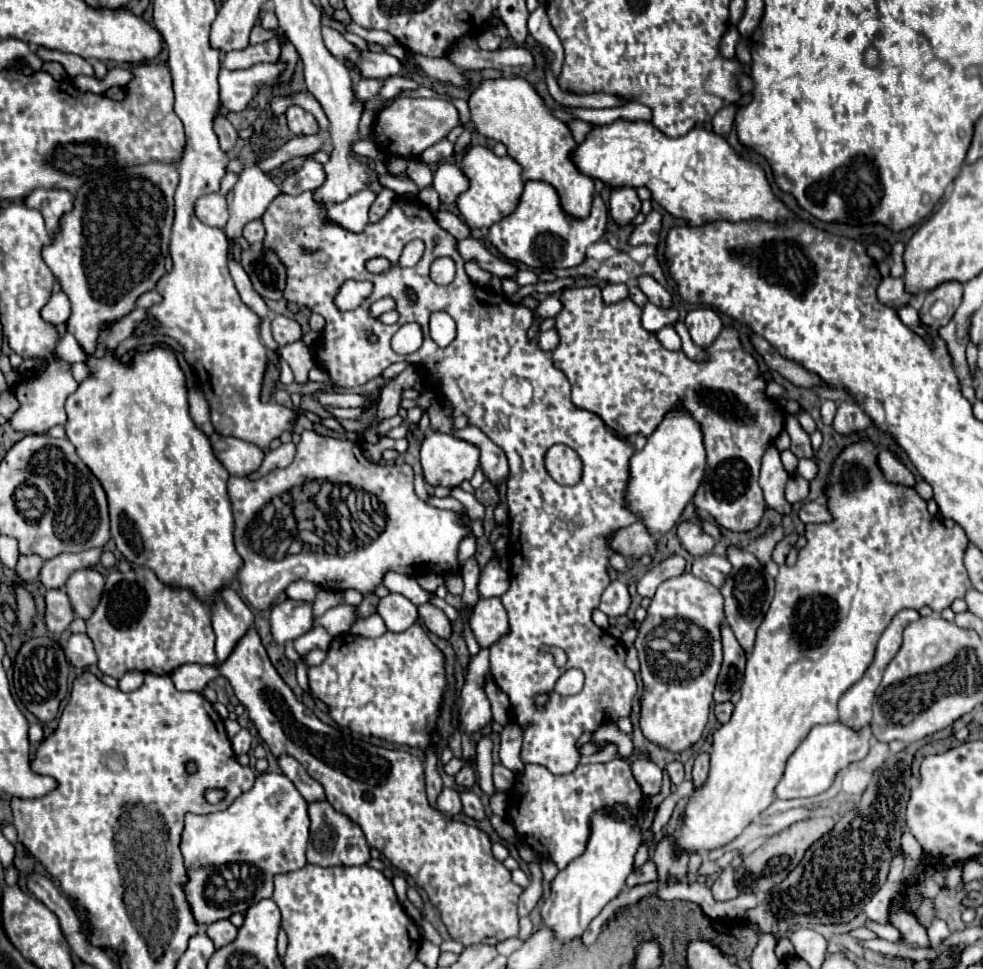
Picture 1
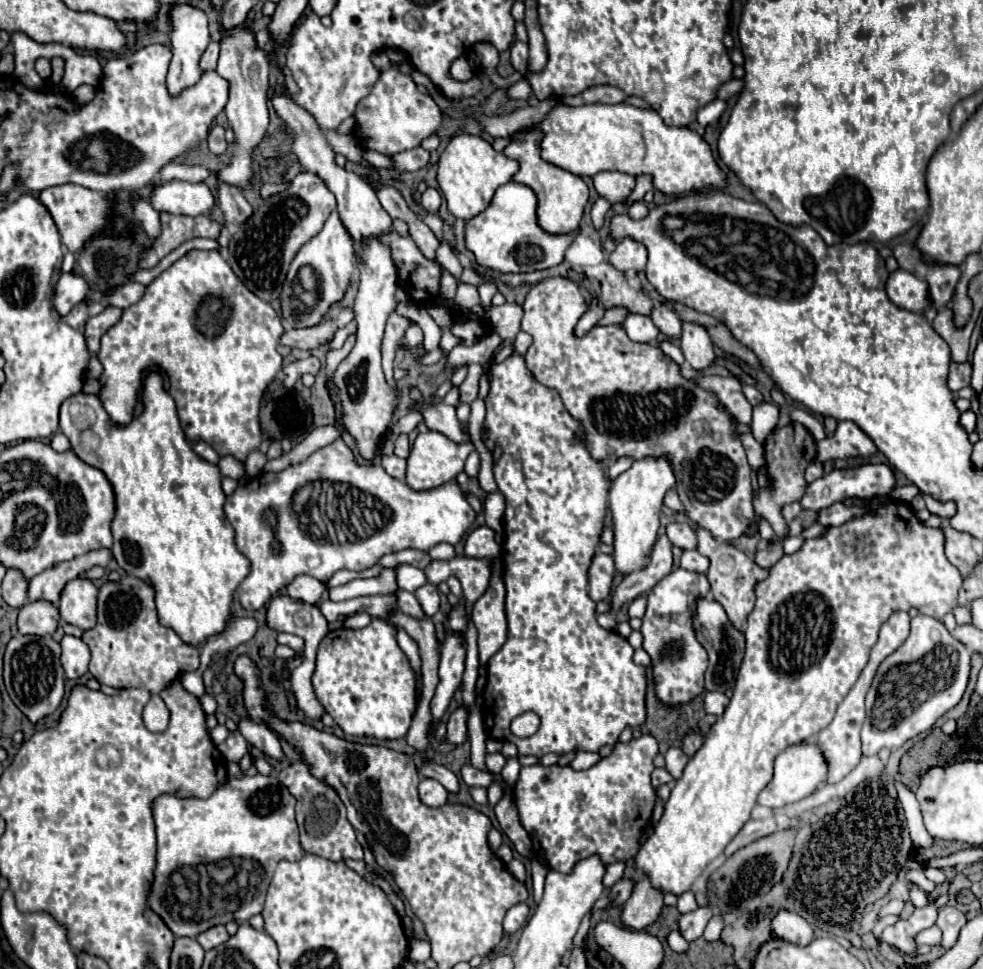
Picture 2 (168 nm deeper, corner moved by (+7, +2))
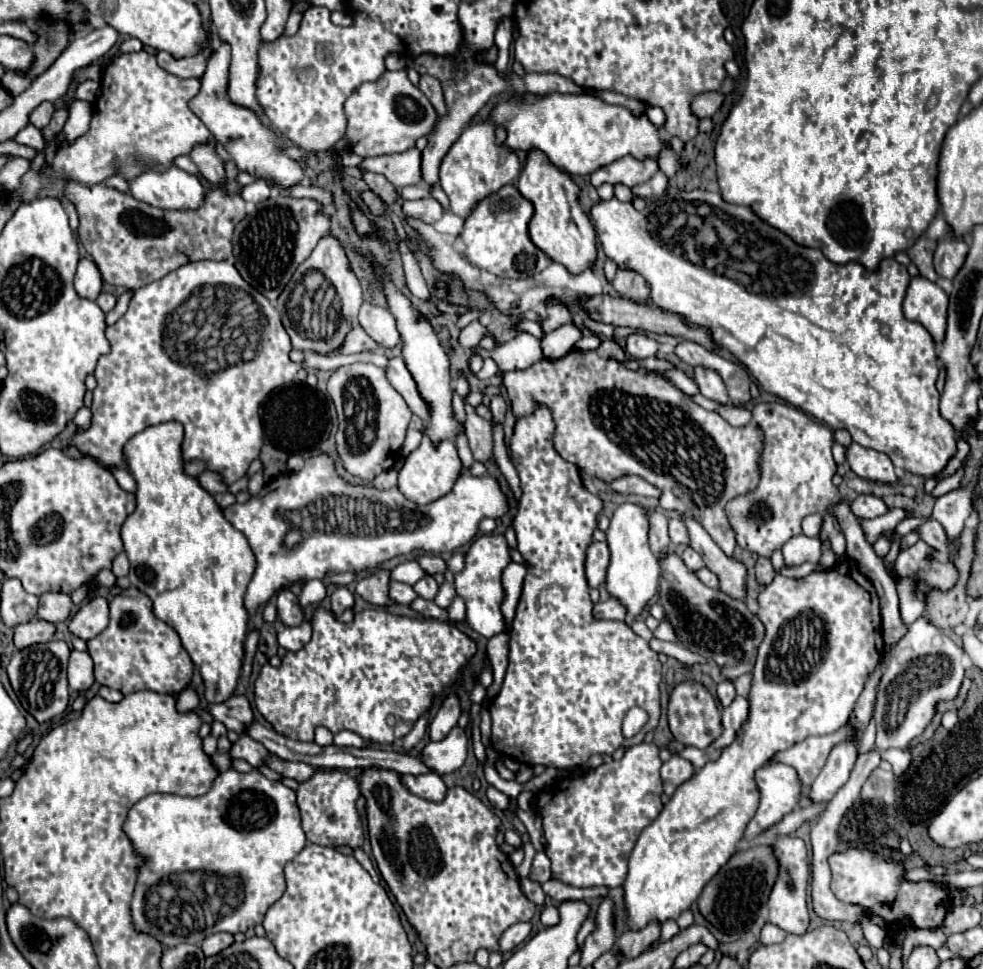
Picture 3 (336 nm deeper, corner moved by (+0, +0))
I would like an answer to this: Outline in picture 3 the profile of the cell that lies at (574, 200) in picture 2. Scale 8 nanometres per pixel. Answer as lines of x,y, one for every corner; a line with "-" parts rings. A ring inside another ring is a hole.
531,151
519,179
519,191
533,203
529,237
535,247
539,247
553,263
561,263
573,275
593,269
597,259
597,237
589,217
577,203
579,187
563,171
551,165
541,151

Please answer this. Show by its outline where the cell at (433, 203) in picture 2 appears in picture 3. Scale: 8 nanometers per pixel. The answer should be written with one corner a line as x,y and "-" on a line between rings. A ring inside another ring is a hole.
425,197
425,199
419,199
419,201
405,201
403,213
407,217
415,217
415,219
421,219
425,223
435,223
435,221
441,219
443,209
433,197

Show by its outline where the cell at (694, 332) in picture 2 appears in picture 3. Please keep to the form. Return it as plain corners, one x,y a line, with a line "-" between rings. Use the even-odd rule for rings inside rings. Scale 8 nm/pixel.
695,367
695,383
699,385
701,395
705,395
707,399
717,401
721,405
729,405
727,389
725,389
721,377
715,371
703,369
703,367

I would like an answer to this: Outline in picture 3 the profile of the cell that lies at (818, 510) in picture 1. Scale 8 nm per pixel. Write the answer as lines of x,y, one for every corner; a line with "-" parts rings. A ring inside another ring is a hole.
857,495
857,499
851,505
851,511
859,519
873,519
873,517
885,515
887,513
887,505
883,503
883,499
875,497
875,495

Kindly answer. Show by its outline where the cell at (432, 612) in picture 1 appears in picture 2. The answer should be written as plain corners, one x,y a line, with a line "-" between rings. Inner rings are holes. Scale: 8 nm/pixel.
398,591
398,609
416,619
424,617
424,611
422,611
420,603
416,601
414,593
408,593
408,591

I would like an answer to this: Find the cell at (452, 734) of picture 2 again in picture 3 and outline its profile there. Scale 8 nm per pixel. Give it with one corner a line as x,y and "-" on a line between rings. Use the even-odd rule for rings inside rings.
453,727
451,733
439,743
427,743
421,751
423,763
431,767
433,773
445,775
459,769
467,757
467,735
461,727

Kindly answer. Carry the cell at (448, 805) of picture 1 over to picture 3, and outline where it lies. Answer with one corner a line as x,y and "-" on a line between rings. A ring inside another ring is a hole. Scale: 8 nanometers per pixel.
427,773
427,775
399,775
401,783
417,797
423,797
427,801
443,801
445,797
445,783
441,781
439,775

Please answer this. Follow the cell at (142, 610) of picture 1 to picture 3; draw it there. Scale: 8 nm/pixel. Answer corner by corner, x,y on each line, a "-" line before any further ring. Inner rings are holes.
137,589
119,593
111,603
111,623
95,639
87,641
95,663
95,679
101,685
119,689
123,695
149,689
155,693
181,693
193,675
193,661
181,645
179,635
153,615
151,599

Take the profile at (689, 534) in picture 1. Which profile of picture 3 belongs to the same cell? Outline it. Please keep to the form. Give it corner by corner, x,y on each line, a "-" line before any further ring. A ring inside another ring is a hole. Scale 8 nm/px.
677,517
669,519
669,539
671,539
671,543
673,543
673,545
679,545
679,543
687,545
687,543
689,543
687,529
685,529
683,521
681,521
681,519
677,519

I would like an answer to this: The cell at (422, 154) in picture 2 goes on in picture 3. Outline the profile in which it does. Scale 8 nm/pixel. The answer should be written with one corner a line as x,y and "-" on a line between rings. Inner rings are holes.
417,147
407,149
395,155
381,155
363,159
359,165
361,171
385,175
397,189
405,185
419,185
421,179
421,151

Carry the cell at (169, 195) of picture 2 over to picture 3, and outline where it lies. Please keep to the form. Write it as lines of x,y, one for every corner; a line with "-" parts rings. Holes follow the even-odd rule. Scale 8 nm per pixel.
175,165
161,171
145,171
129,181
129,193
153,207
195,209
203,203
205,191
195,175
187,175

